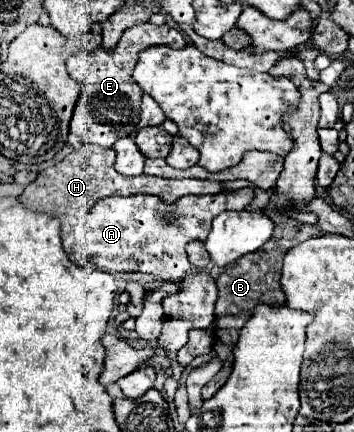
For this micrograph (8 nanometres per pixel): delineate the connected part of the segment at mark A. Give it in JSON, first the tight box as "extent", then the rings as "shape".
{"extent":[74,188,252,282],"shape":[[[252,188],[214,196],[182,196],[170,204],[164,204],[158,196],[146,194],[126,198],[108,196],[96,202],[96,206],[88,212],[82,232],[76,236],[78,242],[74,250],[94,268],[108,272],[146,272],[174,282],[192,268],[186,256],[186,244],[194,240],[206,242],[214,216],[224,210],[246,208],[252,196]]]}

